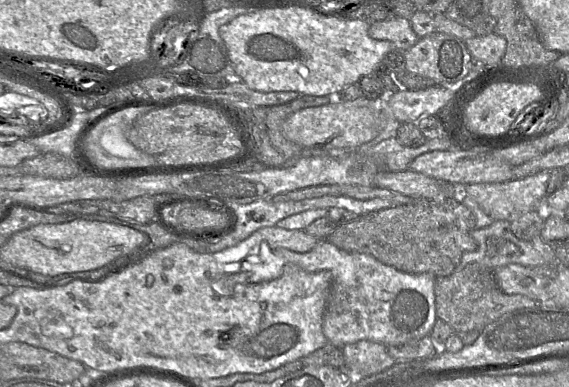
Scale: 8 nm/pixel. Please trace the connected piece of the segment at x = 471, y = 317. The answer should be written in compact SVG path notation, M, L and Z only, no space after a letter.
M470 263L448 276L435 277L437 318L447 322L455 332L465 333L473 329L483 330L488 324L508 312L538 305L536 301L525 295L506 294L502 291L496 281L494 270L495 268Z

